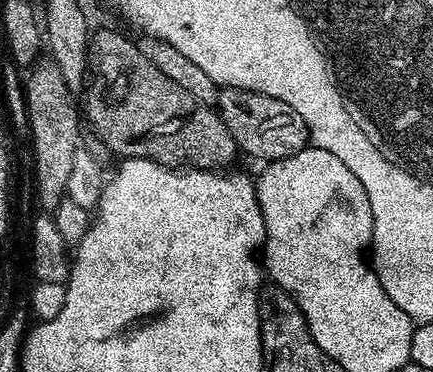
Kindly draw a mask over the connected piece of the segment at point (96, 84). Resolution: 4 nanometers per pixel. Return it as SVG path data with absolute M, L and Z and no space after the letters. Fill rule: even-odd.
M101 30L92 35L89 40L89 72L87 75L87 85L84 87L85 106L83 102L83 118L86 123L93 125L95 133L101 137L103 145L107 146L111 153L121 154L122 159L126 158L146 158L152 162L158 162L160 166L172 166L174 168L192 168L194 170L215 170L220 171L222 168L229 168L233 162L233 157L239 154L239 149L228 131L218 111L212 106L204 106L199 104L199 100L195 100L195 96L191 96L180 84L175 84L175 80L171 80L168 76L163 76L163 72L159 72L159 68L155 68L155 64L151 64L151 60L147 60L147 56L143 56L140 45L136 41L132 42L129 38L124 38L117 30Z

